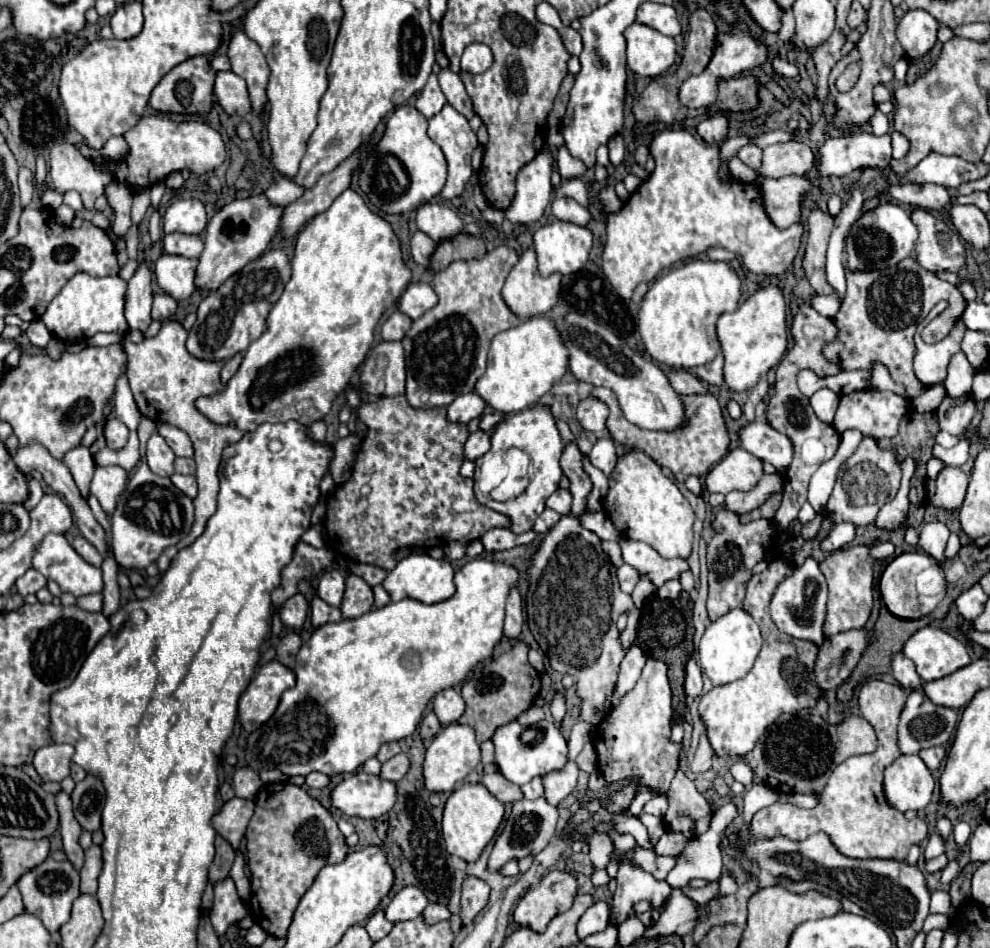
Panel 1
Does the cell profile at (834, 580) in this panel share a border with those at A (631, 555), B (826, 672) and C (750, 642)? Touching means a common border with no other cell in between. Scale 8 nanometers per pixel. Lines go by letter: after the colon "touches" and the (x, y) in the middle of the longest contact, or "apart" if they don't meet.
A: apart
B: touches (844, 630)
C: apart

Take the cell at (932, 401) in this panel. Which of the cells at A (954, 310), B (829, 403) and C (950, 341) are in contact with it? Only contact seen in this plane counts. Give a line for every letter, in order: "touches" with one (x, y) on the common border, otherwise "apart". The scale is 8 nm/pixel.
A: touches (918, 394)
B: apart
C: touches (934, 384)

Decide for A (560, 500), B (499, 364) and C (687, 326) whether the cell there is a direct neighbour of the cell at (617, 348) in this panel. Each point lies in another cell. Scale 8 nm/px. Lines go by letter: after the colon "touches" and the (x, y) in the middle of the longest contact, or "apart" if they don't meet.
A: apart
B: touches (564, 343)
C: touches (658, 364)

